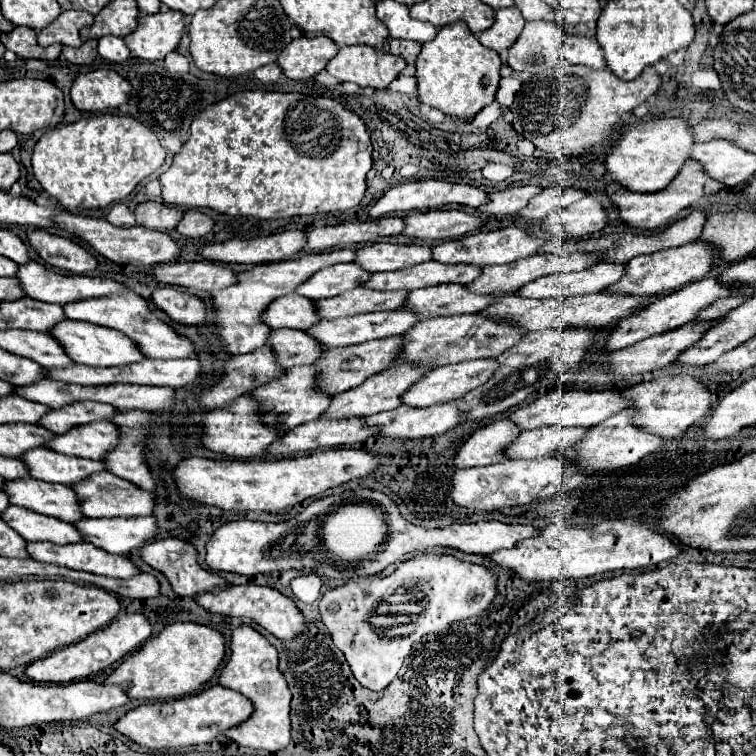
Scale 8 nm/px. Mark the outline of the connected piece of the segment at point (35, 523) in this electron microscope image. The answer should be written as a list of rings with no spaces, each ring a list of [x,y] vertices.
[[[11,505],[3,511],[1,519],[27,541],[49,541],[55,545],[83,543],[83,535],[75,529],[75,525],[23,507]]]

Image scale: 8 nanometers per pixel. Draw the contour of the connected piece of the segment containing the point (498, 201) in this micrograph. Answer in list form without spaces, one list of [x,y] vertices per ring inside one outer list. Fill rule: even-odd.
[[[515,185],[507,187],[503,191],[495,191],[489,195],[489,201],[479,207],[479,213],[489,213],[489,215],[515,215],[519,213],[531,197],[539,195],[543,187],[537,185]]]

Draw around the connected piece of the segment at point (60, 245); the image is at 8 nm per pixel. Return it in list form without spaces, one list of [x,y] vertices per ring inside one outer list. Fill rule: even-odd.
[[[31,229],[27,231],[29,243],[39,251],[45,263],[71,271],[75,275],[83,275],[87,271],[93,271],[97,267],[95,257],[73,239],[47,233],[43,229]]]

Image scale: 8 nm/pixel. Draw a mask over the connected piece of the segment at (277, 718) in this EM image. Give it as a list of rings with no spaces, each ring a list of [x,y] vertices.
[[[239,625],[231,637],[231,657],[221,671],[219,683],[243,693],[255,705],[255,713],[241,725],[229,729],[225,735],[235,743],[251,749],[281,751],[291,743],[291,689],[279,673],[277,649],[251,625]]]

